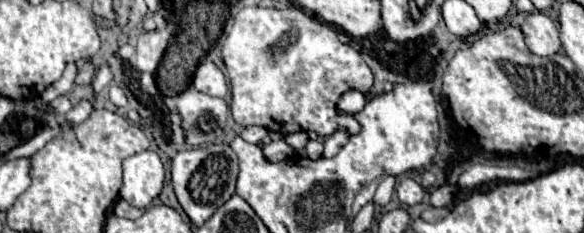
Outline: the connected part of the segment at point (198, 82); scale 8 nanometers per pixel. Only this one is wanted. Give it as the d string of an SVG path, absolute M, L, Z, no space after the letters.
M211 61L199 63L199 67L193 75L193 87L207 93L207 95L213 95L213 97L225 97L229 91L223 71Z

